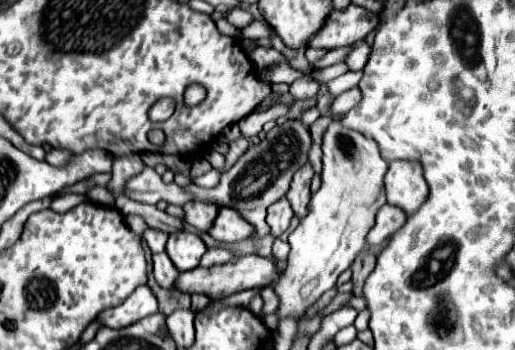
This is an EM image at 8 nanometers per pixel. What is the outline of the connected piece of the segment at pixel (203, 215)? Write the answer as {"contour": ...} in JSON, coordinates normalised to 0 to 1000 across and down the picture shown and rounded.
{"contour":[[[365,574],[361,586],[353,586],[353,597],[357,597],[357,631],[381,649],[384,660],[404,660],[423,609],[423,591],[392,574]]]}

